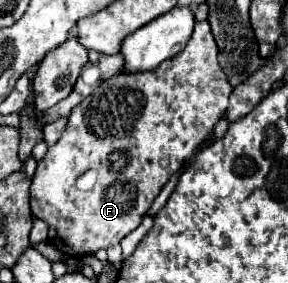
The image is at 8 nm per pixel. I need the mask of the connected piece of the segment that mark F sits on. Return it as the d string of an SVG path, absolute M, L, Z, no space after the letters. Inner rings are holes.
M201 21L195 25L185 49L175 57L163 61L153 71L111 77L97 85L97 89L71 111L61 139L49 147L45 157L37 163L31 181L31 213L49 225L49 241L53 241L61 253L81 257L83 253L95 253L97 249L117 245L141 223L171 175L175 175L193 151L213 133L233 91L233 85L229 85L217 61L217 53L209 23Z

